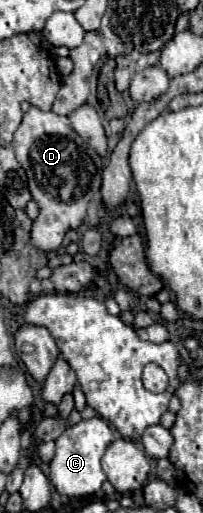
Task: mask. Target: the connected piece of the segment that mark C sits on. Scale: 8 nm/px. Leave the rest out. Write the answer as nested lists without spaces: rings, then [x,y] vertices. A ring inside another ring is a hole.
[[[95,416],[91,420],[81,420],[75,426],[65,428],[65,432],[55,440],[57,450],[51,460],[51,484],[57,488],[59,494],[65,496],[87,496],[101,488],[101,484],[107,480],[105,472],[101,470],[101,456],[105,454],[107,446],[115,440],[113,430],[109,424]]]

